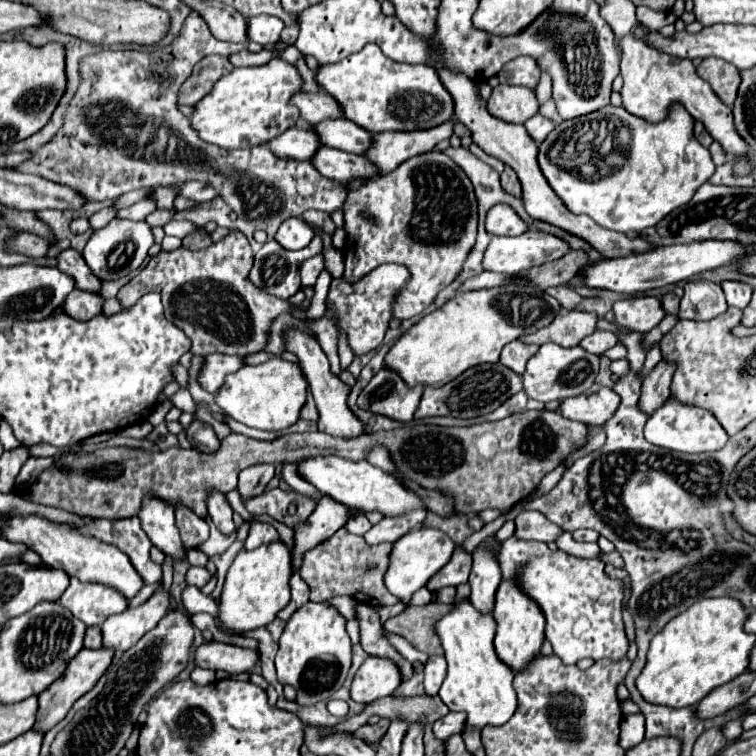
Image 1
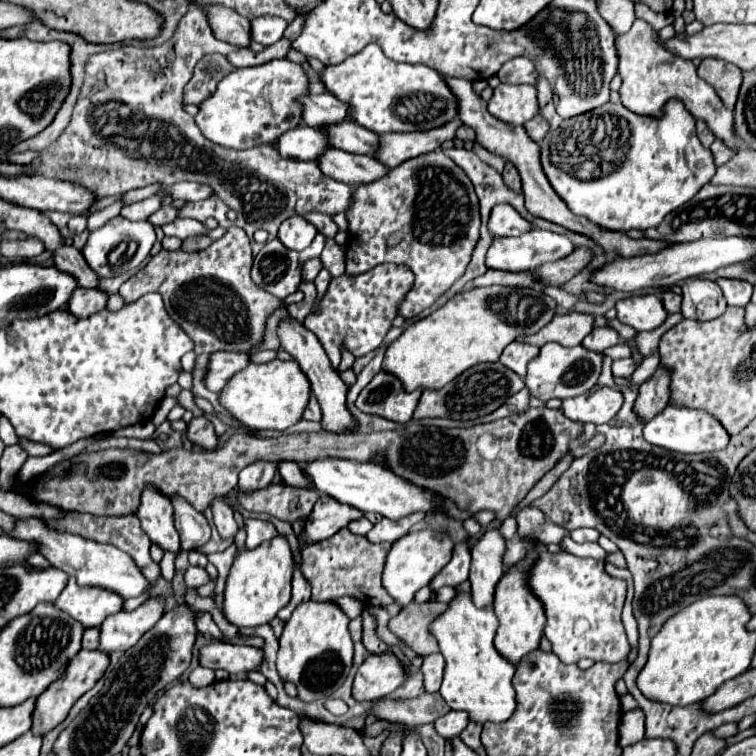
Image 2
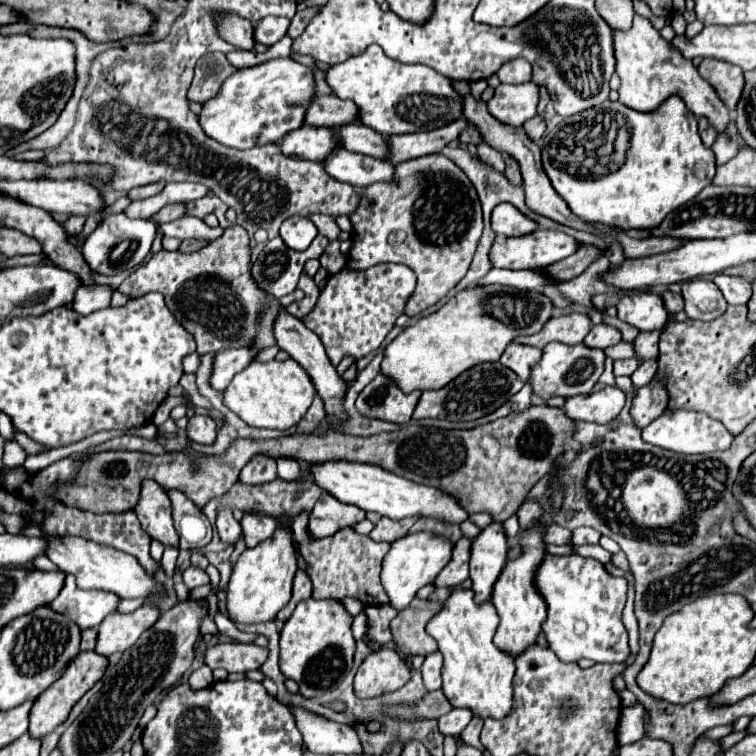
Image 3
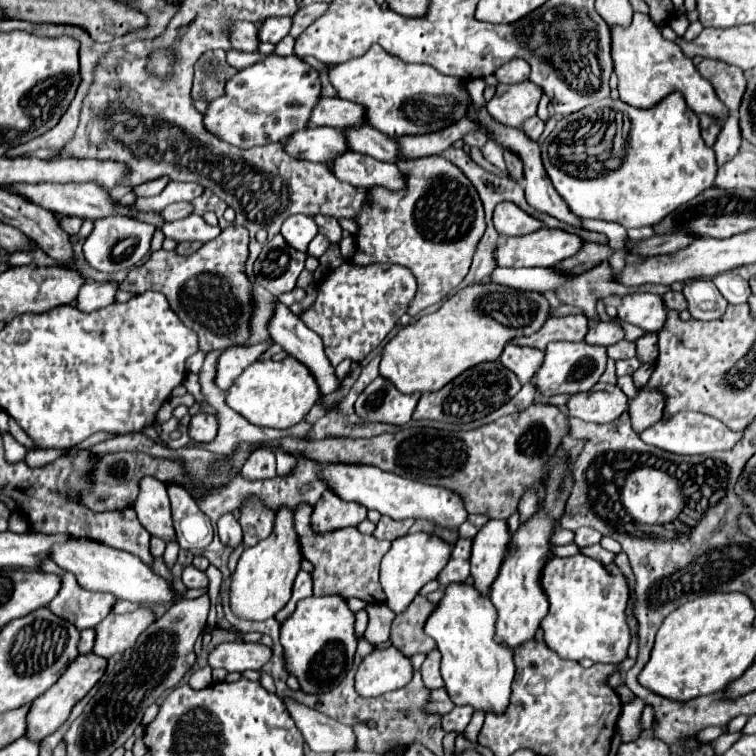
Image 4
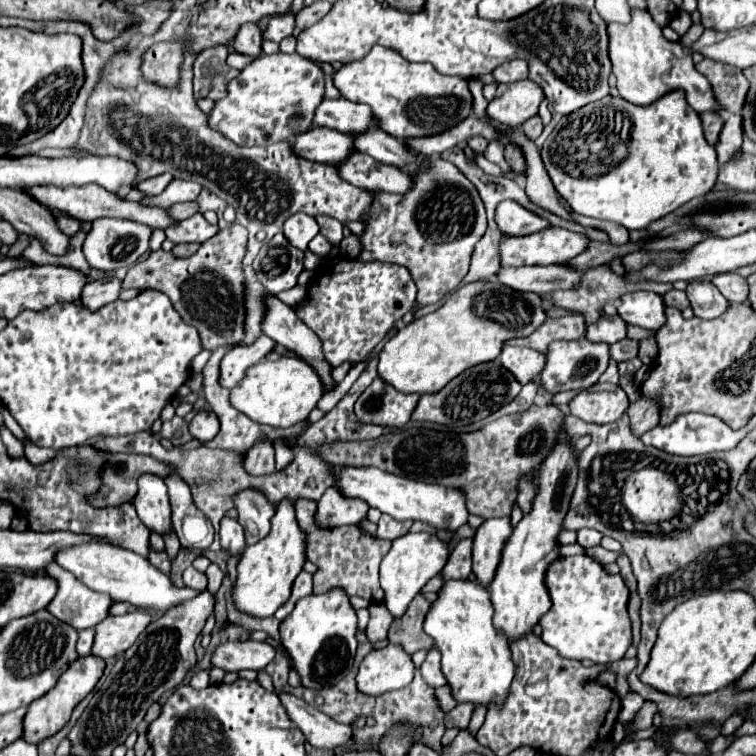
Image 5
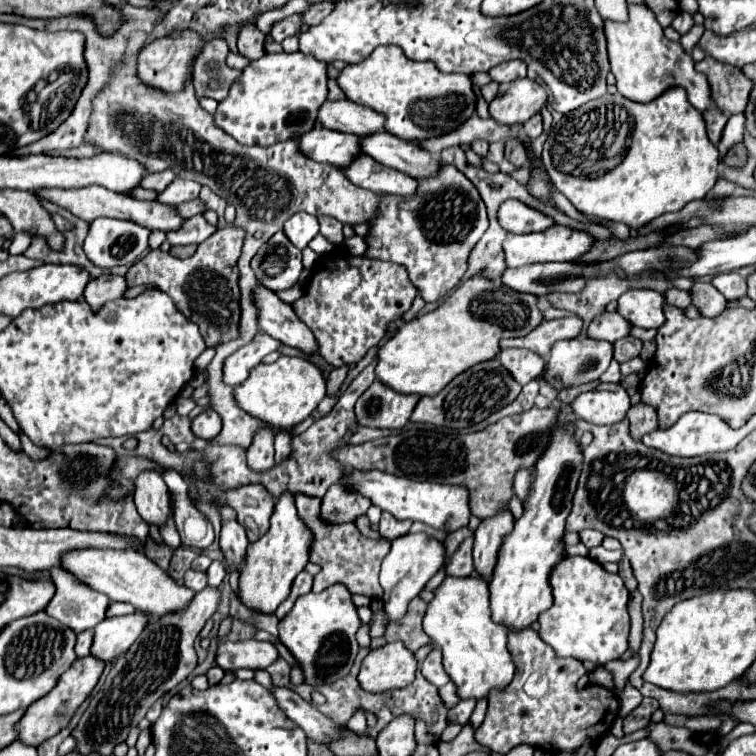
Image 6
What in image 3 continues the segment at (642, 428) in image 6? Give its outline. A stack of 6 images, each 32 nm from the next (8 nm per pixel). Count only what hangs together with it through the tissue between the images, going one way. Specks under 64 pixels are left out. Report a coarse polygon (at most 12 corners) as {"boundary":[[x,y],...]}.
{"boundary":[[664,380],[638,388],[632,402],[636,426],[644,428],[668,406]]}

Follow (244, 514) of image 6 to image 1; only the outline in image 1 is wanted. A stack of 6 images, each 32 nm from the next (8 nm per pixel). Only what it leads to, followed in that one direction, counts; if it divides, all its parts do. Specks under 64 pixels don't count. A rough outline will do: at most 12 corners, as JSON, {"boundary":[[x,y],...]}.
{"boundary":[[250,522],[246,550],[280,540],[274,526]]}

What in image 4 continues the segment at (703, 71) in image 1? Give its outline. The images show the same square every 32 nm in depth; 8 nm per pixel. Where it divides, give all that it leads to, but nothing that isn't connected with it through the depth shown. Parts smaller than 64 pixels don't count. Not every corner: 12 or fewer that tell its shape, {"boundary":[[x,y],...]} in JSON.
{"boundary":[[704,58],[698,72],[734,114],[746,90],[738,66]]}

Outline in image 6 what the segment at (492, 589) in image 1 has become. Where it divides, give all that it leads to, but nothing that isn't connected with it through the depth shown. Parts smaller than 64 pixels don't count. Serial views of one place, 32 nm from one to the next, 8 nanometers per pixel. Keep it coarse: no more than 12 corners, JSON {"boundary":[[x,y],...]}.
{"boundary":[[510,510],[482,520],[474,532],[474,570],[492,578],[502,538],[510,534]]}

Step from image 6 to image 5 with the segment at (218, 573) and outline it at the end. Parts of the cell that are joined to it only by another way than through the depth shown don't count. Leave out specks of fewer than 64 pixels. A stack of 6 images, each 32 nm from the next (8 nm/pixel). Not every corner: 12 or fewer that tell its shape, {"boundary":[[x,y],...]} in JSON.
{"boundary":[[210,564],[206,570],[208,592],[214,596],[224,574],[218,566]]}

